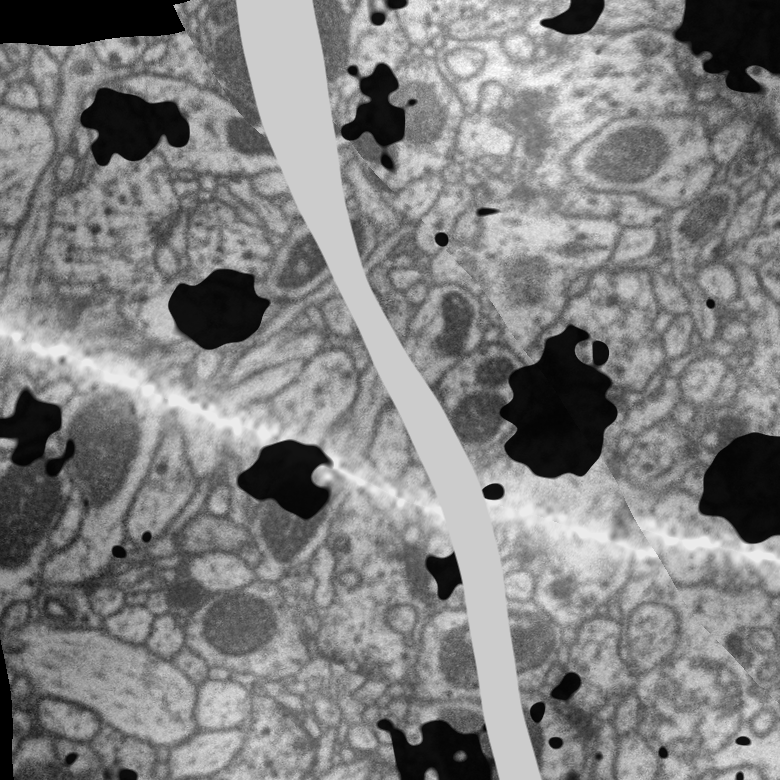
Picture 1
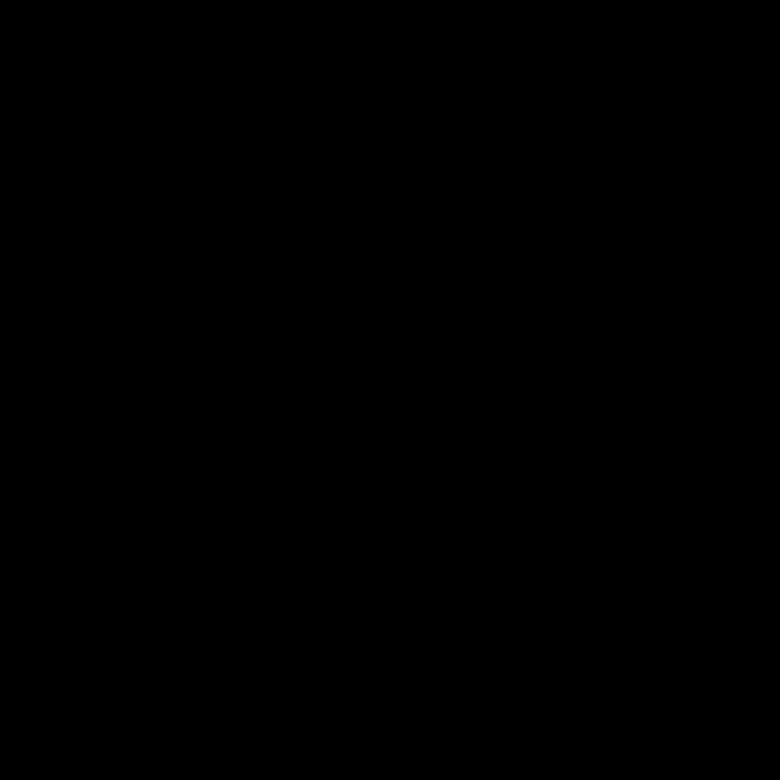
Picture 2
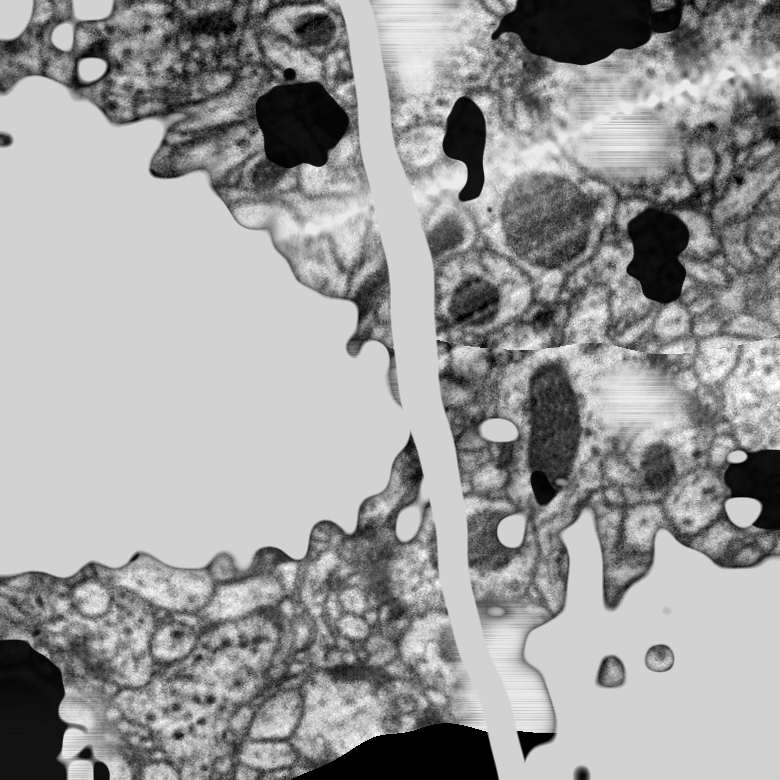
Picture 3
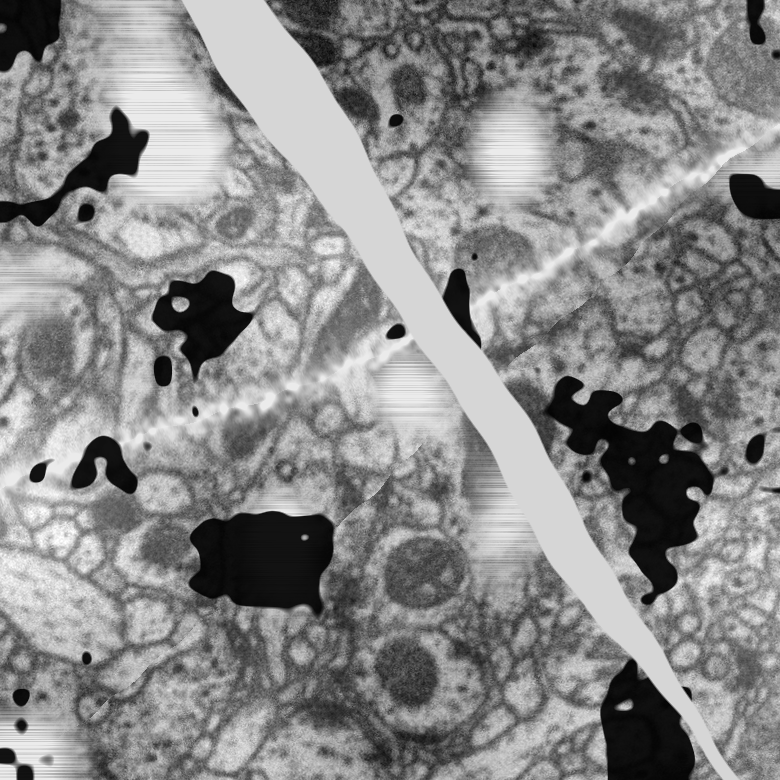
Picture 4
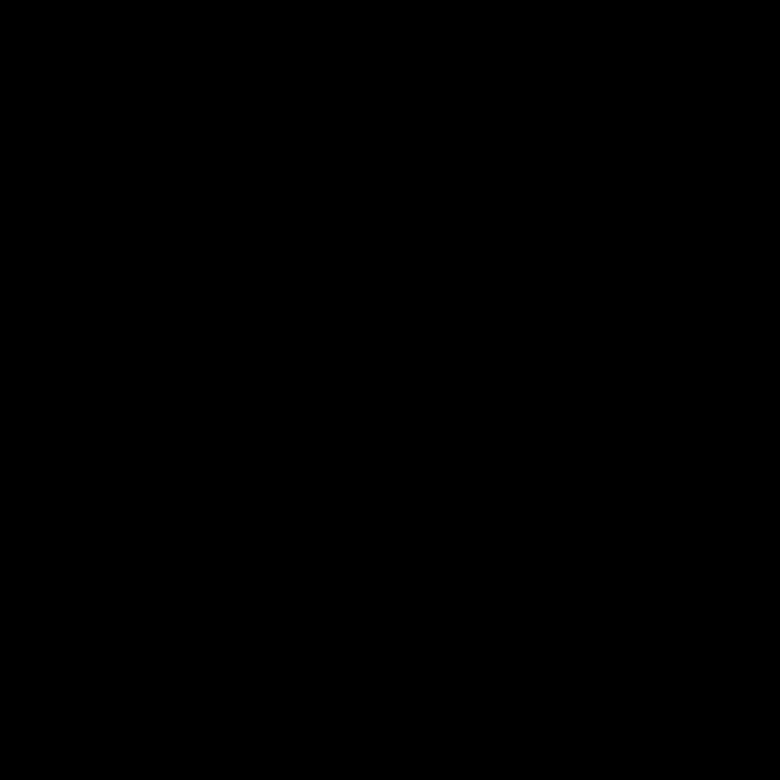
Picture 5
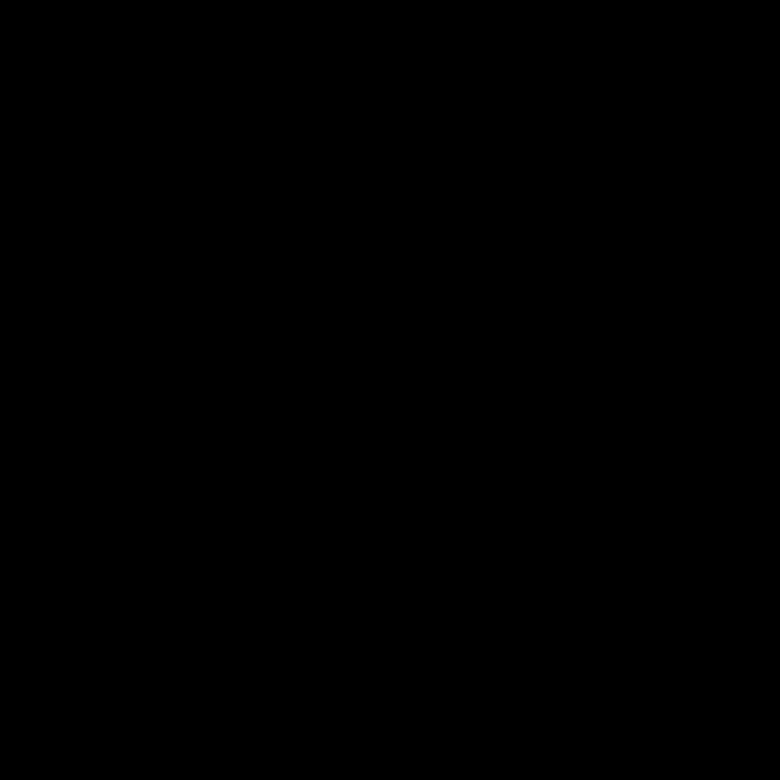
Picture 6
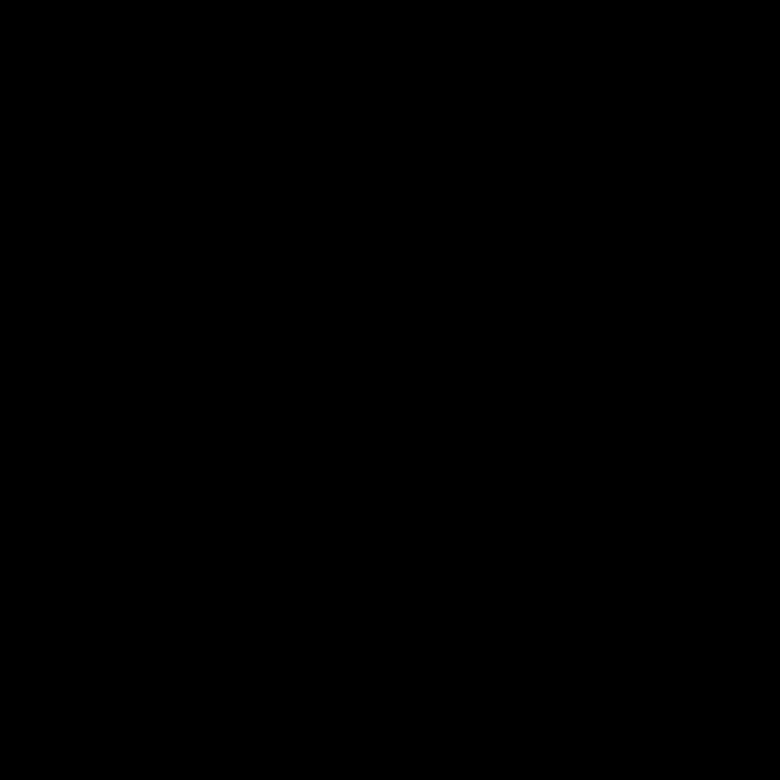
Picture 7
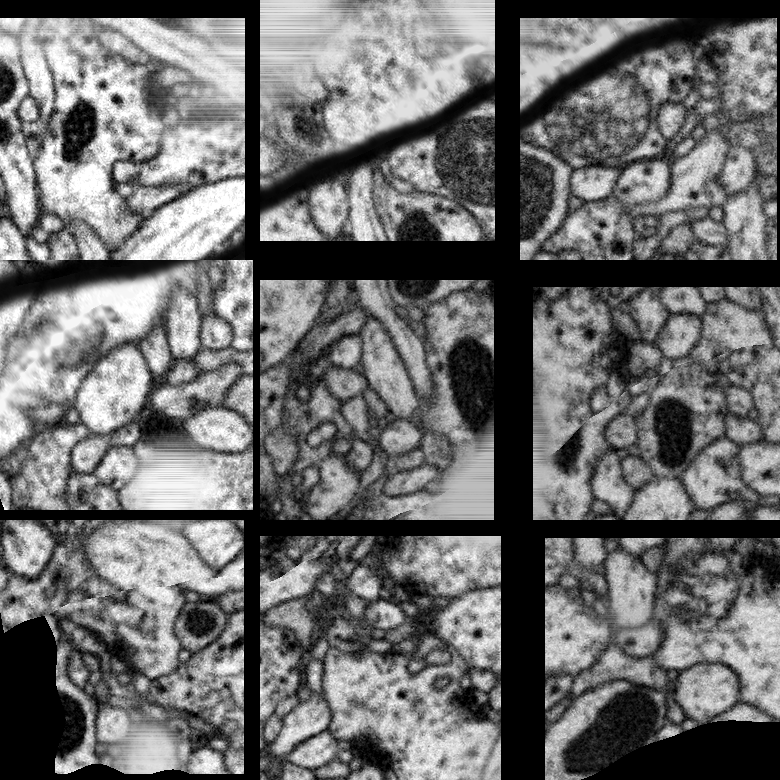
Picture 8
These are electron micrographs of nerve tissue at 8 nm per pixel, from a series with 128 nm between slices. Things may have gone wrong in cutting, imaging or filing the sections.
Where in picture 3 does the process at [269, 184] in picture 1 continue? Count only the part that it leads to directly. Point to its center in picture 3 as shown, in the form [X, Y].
[229, 108]

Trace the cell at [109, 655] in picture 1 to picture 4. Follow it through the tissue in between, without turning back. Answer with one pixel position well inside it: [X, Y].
[59, 614]

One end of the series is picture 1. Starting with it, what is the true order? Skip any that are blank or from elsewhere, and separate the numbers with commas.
1, 4, 3, 8

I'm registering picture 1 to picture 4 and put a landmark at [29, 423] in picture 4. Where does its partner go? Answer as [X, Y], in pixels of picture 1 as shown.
[98, 511]

